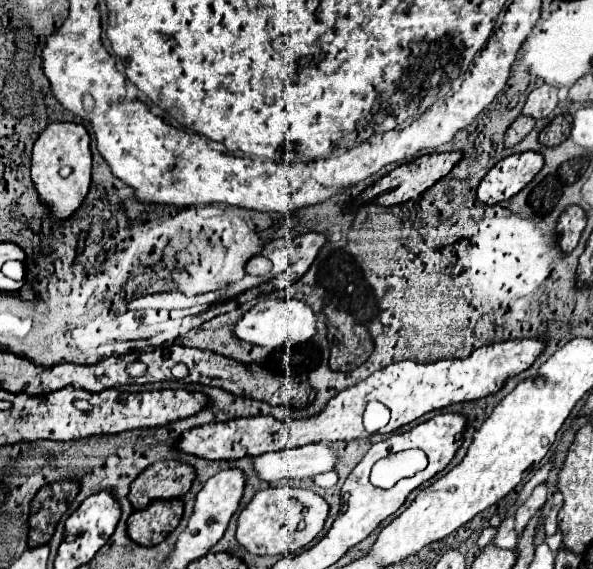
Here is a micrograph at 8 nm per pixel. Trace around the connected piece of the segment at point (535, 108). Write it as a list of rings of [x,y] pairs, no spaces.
[[[545,84],[529,94],[523,106],[523,114],[535,120],[541,120],[541,118],[547,118],[555,110],[555,106],[557,106],[557,88]]]

